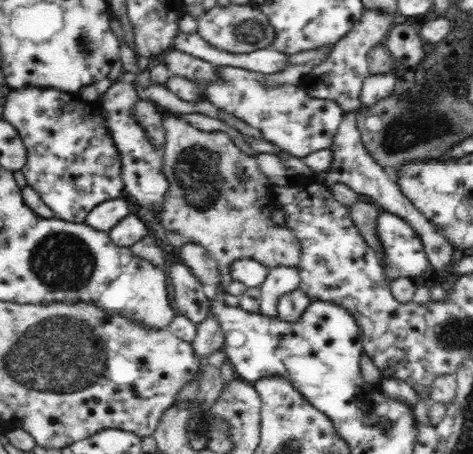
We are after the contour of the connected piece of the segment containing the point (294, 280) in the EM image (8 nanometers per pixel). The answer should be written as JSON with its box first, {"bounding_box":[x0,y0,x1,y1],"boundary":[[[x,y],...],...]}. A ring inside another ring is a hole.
{"bounding_box":[259,266,301,318],"boundary":[[[276,266],[273,268],[269,268],[267,278],[263,281],[263,284],[260,288],[260,309],[259,312],[264,314],[266,318],[276,318],[278,317],[278,310],[276,307],[279,305],[279,300],[294,291],[295,289],[299,289],[301,279],[298,273],[297,268],[294,267],[286,267],[286,266]]]}

